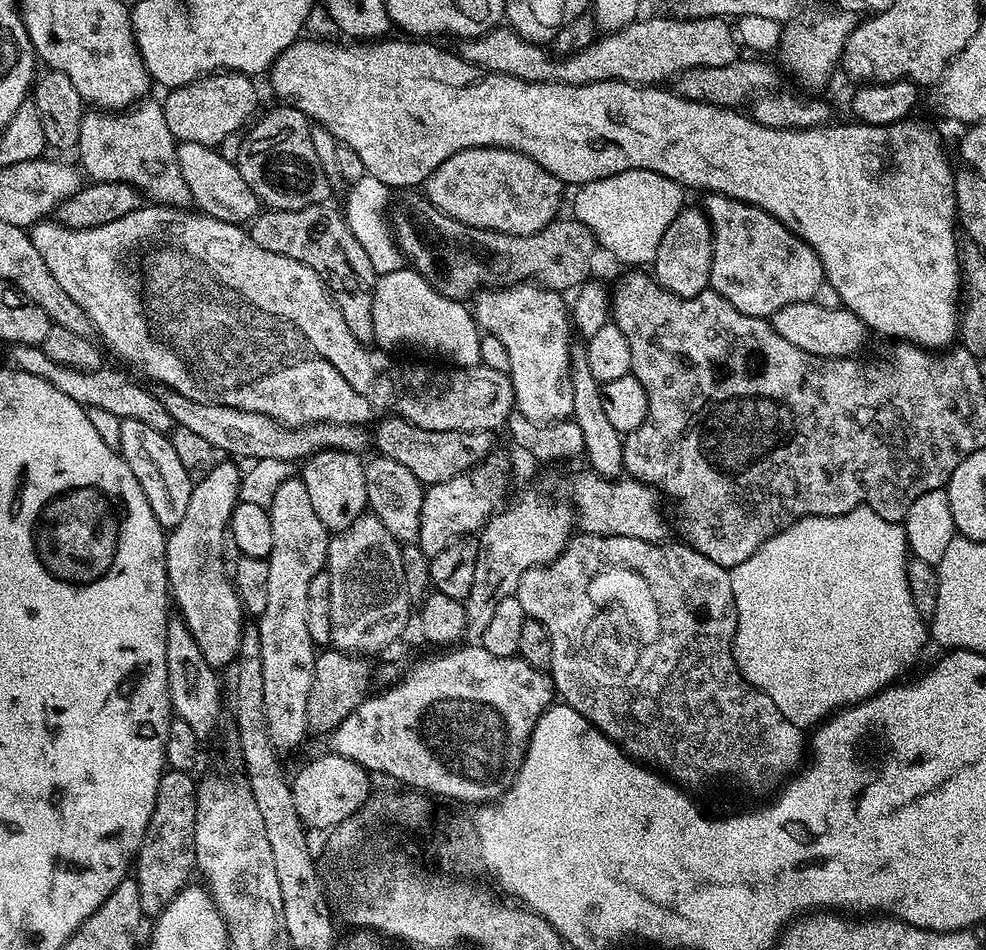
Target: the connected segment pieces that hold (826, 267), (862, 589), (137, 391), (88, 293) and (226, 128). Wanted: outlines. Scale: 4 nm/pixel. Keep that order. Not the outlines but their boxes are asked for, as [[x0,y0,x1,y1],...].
[[266,38,962,350],[731,506,926,730],[10,344,174,434],[30,206,516,432],[162,70,256,146]]

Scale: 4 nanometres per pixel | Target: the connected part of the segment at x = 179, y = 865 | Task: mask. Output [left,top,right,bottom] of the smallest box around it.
[134,770,197,914]

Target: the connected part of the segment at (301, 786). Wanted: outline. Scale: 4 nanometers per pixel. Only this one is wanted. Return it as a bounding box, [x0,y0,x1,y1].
[290,751,373,830]

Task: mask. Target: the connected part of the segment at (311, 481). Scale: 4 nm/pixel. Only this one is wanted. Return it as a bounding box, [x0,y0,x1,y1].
[302,448,369,533]

